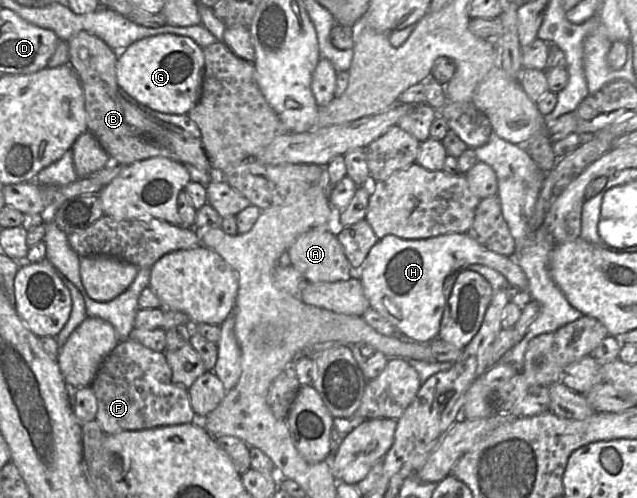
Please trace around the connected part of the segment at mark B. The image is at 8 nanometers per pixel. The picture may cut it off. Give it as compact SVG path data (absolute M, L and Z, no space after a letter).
M80 31L67 40L69 61L77 74L84 93L87 129L97 138L109 156L124 165L152 157L166 157L183 164L191 164L202 172L213 169L201 139L185 130L158 120L126 101L119 93L116 79L118 54L103 40Z

